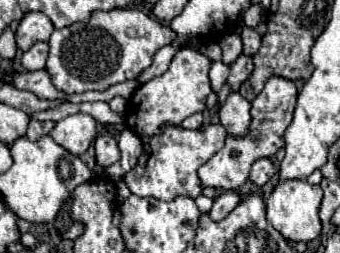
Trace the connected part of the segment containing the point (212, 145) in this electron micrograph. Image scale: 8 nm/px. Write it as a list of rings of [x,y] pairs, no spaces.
[[[210,124],[208,130],[184,130],[178,126],[166,126],[160,136],[144,138],[144,154],[138,164],[124,176],[128,188],[136,196],[154,196],[158,200],[172,200],[176,196],[196,198],[202,192],[196,170],[210,160],[226,140],[226,130],[220,124]]]

